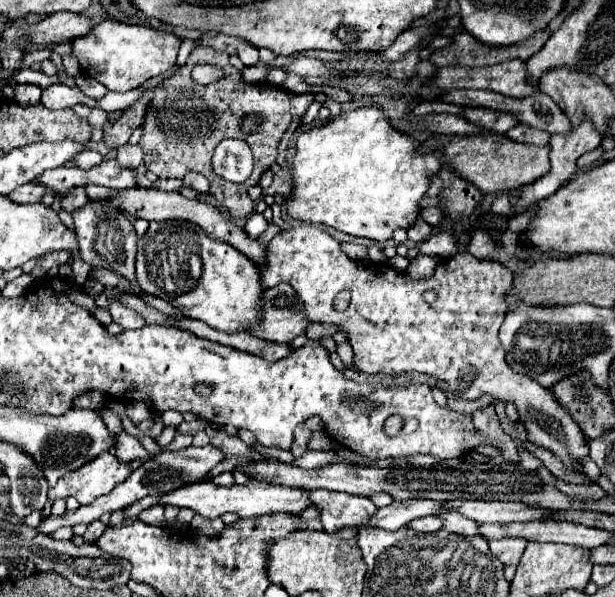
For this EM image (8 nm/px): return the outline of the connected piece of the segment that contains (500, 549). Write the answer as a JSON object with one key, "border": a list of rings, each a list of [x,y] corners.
{"border":[[[499,539],[499,541],[489,541],[491,553],[503,563],[503,565],[519,565],[519,559],[527,547],[527,541],[517,541],[513,539]]]}

